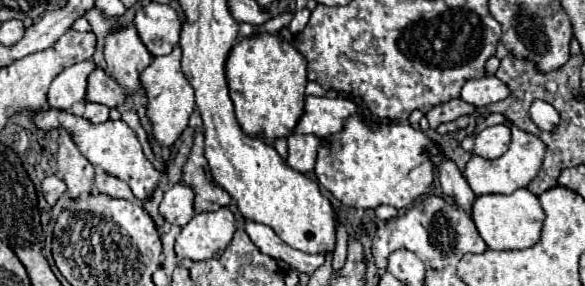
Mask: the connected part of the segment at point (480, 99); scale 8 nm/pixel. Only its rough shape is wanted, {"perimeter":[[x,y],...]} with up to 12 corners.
{"perimeter":[[494,75],[470,79],[462,99],[474,107],[508,97],[508,87]]}

